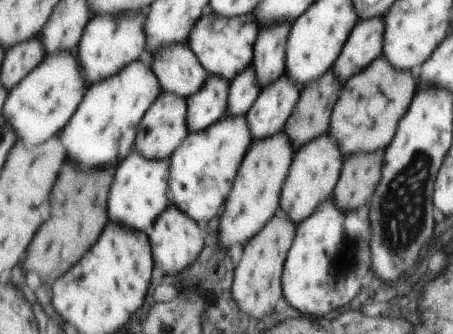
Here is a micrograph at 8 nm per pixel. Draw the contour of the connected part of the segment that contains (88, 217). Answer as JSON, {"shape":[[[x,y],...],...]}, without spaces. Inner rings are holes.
{"shape":[[[112,165],[106,169],[94,171],[94,173],[76,173],[74,169],[62,169],[62,177],[58,177],[58,185],[52,189],[54,193],[54,213],[50,213],[50,219],[42,225],[38,231],[38,237],[34,237],[26,261],[24,261],[24,271],[26,273],[38,273],[44,283],[54,285],[58,277],[62,277],[66,271],[70,271],[82,257],[94,247],[98,237],[102,235],[106,223],[108,223],[108,213],[106,213],[106,199],[108,193],[112,191],[114,177],[119,165]]]}

